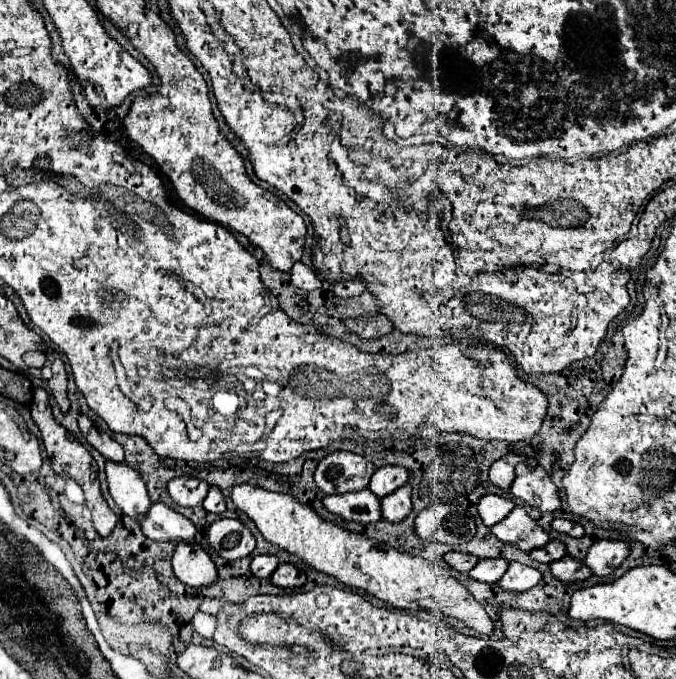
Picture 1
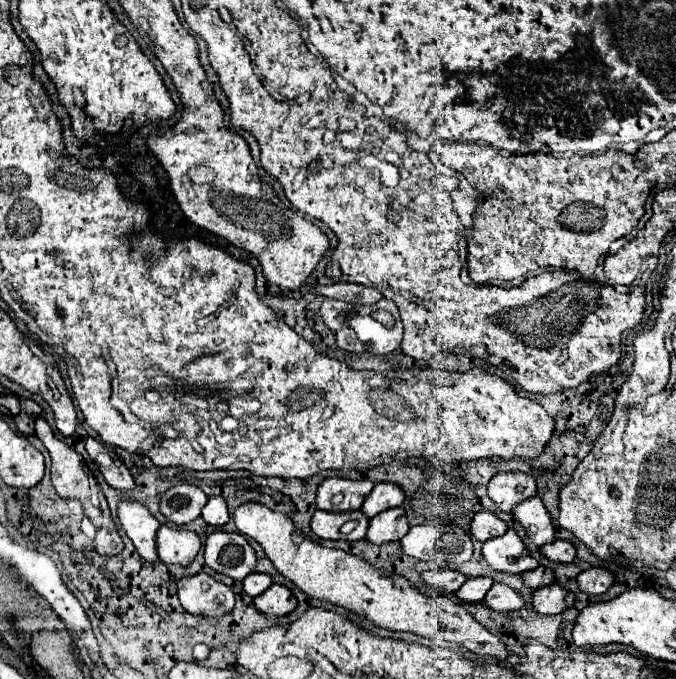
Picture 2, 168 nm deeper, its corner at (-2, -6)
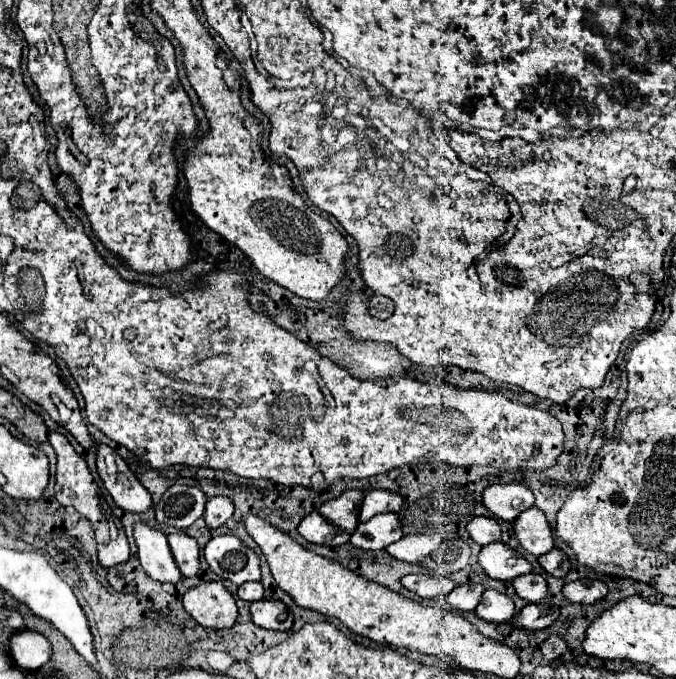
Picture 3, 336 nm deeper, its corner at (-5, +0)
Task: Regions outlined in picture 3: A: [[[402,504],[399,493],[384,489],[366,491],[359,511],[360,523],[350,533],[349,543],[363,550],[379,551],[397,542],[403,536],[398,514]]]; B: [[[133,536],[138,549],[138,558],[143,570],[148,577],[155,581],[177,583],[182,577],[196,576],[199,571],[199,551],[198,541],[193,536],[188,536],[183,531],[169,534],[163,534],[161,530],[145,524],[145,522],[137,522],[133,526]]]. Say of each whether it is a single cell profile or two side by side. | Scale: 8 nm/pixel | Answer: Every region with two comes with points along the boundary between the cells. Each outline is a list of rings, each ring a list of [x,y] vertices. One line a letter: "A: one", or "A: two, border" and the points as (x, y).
A: two, border (397, 513), (377, 513), (369, 519), (360, 522)
B: two, border (167, 536), (166, 540), (172, 557), (182, 576)

